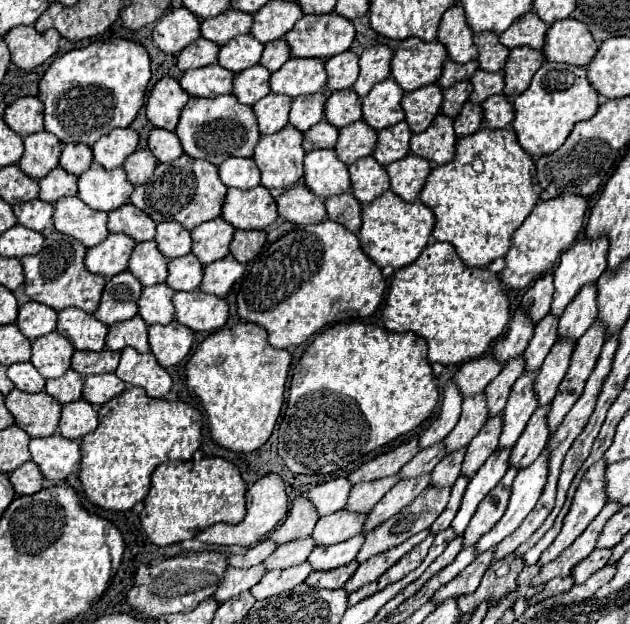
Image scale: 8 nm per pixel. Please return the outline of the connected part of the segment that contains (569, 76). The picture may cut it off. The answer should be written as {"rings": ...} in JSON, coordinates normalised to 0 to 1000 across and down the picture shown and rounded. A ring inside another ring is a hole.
{"rings":[[[867,98],[851,114],[841,139],[819,155],[819,188],[813,204],[822,216],[822,229],[841,248],[867,248],[883,242],[902,223],[914,197],[937,191],[940,181],[949,178],[949,168],[949,146],[937,136],[927,107]]]}

